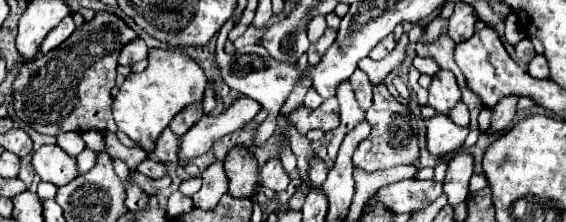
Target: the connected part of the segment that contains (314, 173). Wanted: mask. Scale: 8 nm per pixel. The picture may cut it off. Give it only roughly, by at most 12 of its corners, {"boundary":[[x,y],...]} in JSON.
{"boundary":[[311,155],[307,165],[309,189],[327,179],[329,167],[321,157]]}

